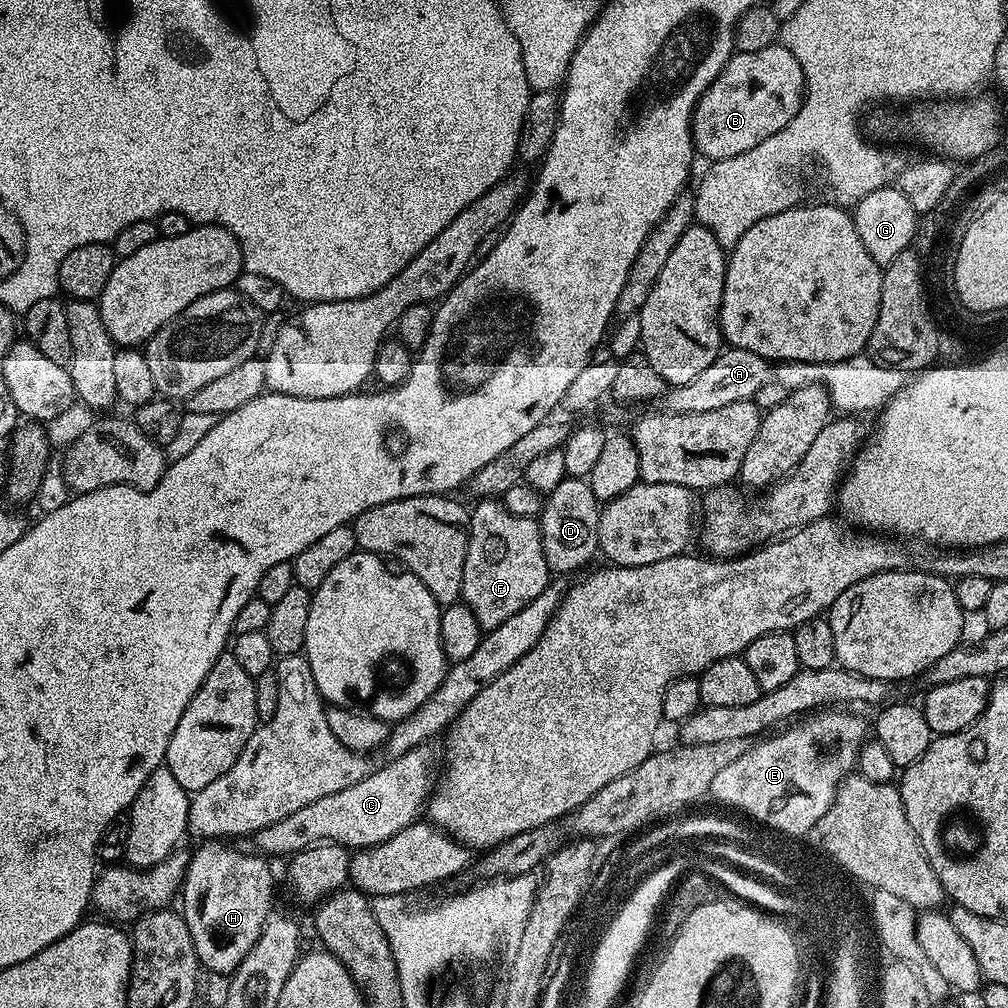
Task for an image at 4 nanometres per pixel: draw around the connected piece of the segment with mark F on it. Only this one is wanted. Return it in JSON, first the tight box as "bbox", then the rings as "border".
{"bbox":[460,498,550,632],"border":[[[484,498],[470,512],[468,521],[468,549],[466,550],[466,566],[462,570],[462,590],[460,600],[470,610],[474,610],[474,618],[478,618],[484,632],[493,632],[506,618],[518,614],[522,606],[530,606],[542,590],[550,583],[550,569],[546,562],[546,554],[542,554],[542,534],[537,517],[522,518],[518,514],[510,514],[503,503],[496,498]]]}

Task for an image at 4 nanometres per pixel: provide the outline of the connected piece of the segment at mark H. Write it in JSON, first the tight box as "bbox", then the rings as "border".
{"bbox":[182,838,274,974],"border":[[[212,838],[196,853],[188,856],[188,868],[184,872],[182,896],[184,892],[184,908],[182,915],[190,930],[190,938],[194,938],[196,958],[201,969],[212,972],[231,974],[250,953],[251,947],[258,942],[266,926],[267,916],[274,910],[272,904],[272,868],[263,855],[255,851],[247,852],[244,848],[235,848],[235,843],[225,842],[220,838]]]}

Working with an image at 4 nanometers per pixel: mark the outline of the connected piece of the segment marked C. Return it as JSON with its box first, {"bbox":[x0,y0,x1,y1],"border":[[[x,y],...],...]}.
{"bbox":[254,746,438,858],"border":[[[421,746],[406,754],[389,759],[389,764],[373,767],[372,772],[362,782],[354,782],[354,786],[346,786],[346,790],[338,790],[338,794],[326,794],[326,798],[318,798],[318,802],[310,802],[310,806],[302,806],[302,810],[294,810],[290,818],[282,818],[282,822],[274,822],[266,826],[254,837],[255,847],[265,857],[284,856],[291,858],[302,849],[313,844],[335,842],[349,850],[373,848],[376,844],[386,842],[386,838],[394,838],[406,826],[417,823],[425,811],[428,798],[434,787],[432,771],[437,771],[438,760],[432,757],[431,747]]]}

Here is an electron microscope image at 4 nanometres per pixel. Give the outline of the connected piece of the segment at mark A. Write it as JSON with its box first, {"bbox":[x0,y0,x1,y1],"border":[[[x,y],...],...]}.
{"bbox":[662,346,774,414],"border":[[[731,346],[717,354],[716,360],[690,382],[669,387],[662,397],[662,408],[674,414],[706,414],[706,410],[718,410],[718,406],[730,406],[730,402],[755,400],[758,390],[774,378],[773,365],[754,350],[742,350]]]}

